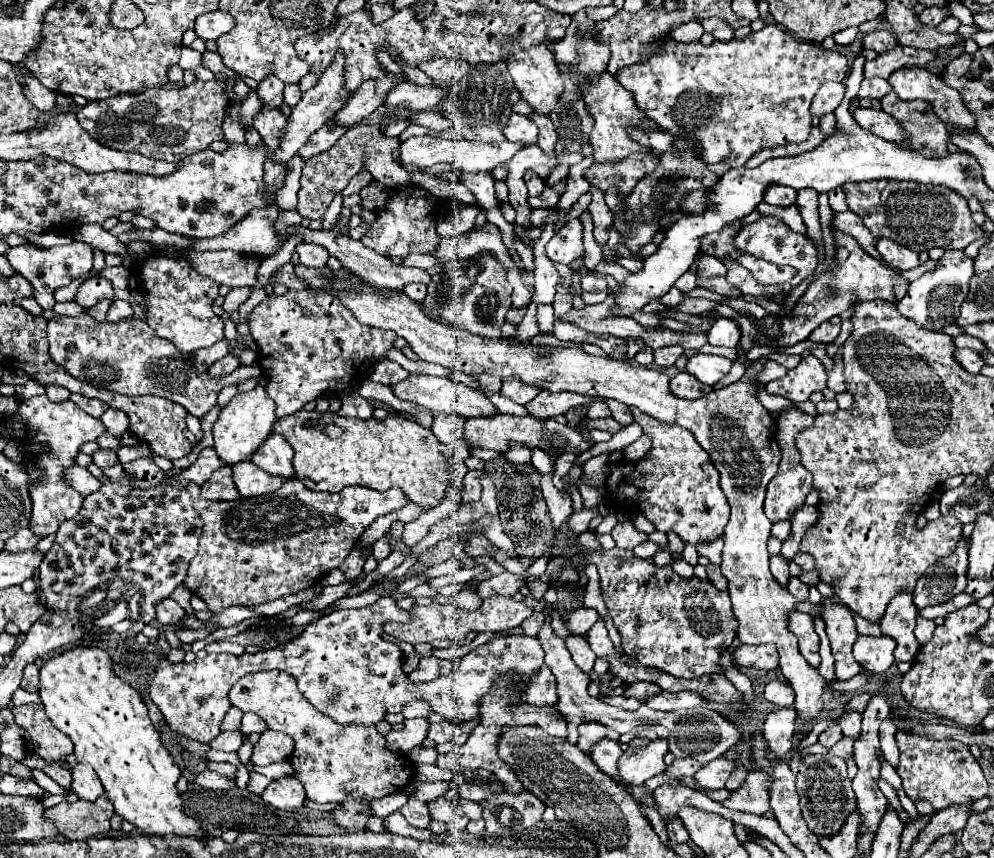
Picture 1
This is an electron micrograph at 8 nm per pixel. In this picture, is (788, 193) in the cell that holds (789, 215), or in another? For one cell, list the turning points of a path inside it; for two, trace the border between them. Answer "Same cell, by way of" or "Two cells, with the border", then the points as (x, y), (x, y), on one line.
Two cells, with the border (763, 200), (766, 203), (769, 203), (770, 205), (775, 205), (778, 207), (789, 207), (796, 204)

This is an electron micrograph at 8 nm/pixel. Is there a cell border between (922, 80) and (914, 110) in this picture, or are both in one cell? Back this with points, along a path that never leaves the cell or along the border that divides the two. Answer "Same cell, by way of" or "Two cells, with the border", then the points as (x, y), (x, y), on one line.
Two cells, with the border (893, 90), (904, 101), (922, 100), (930, 103), (938, 119), (946, 124), (946, 129), (951, 134)

